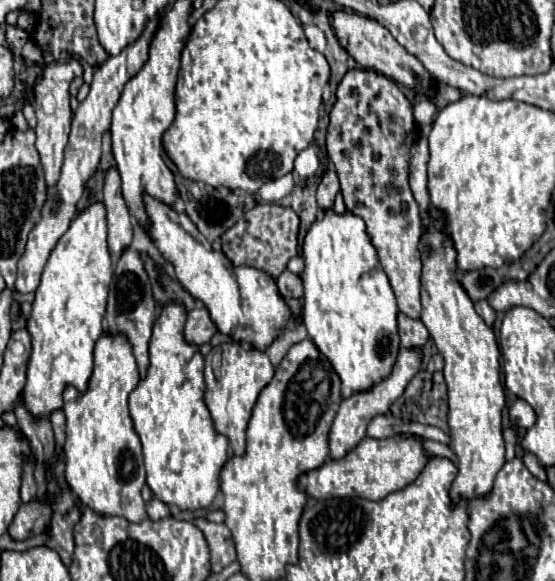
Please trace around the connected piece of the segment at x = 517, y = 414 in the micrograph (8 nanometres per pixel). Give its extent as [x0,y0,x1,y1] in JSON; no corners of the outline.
[510,399,536,429]

